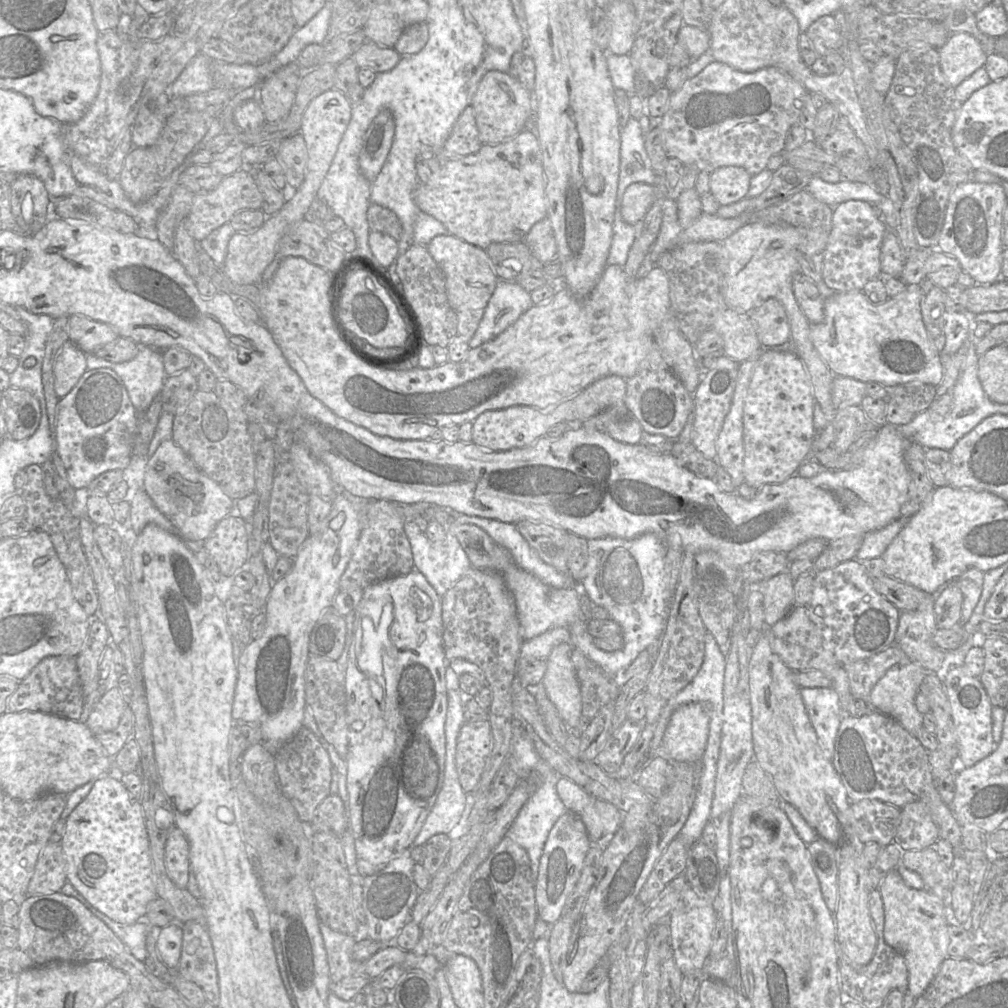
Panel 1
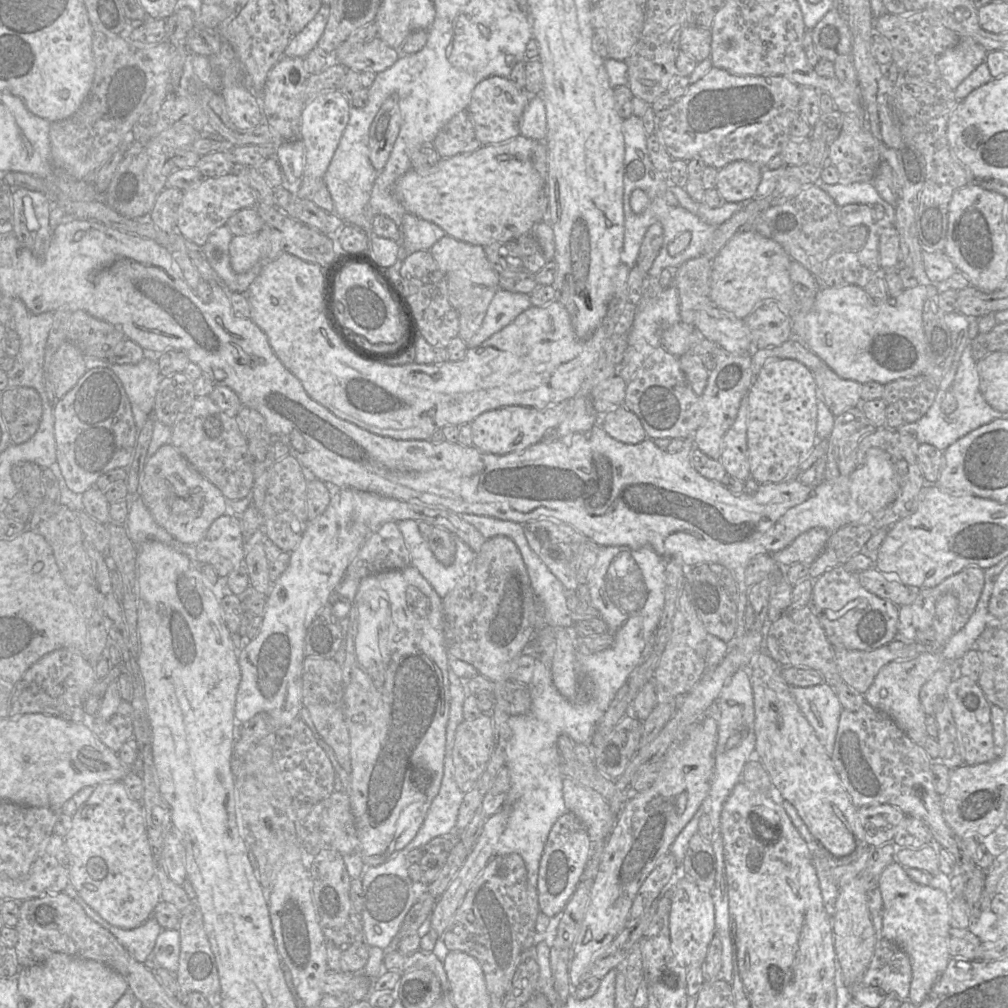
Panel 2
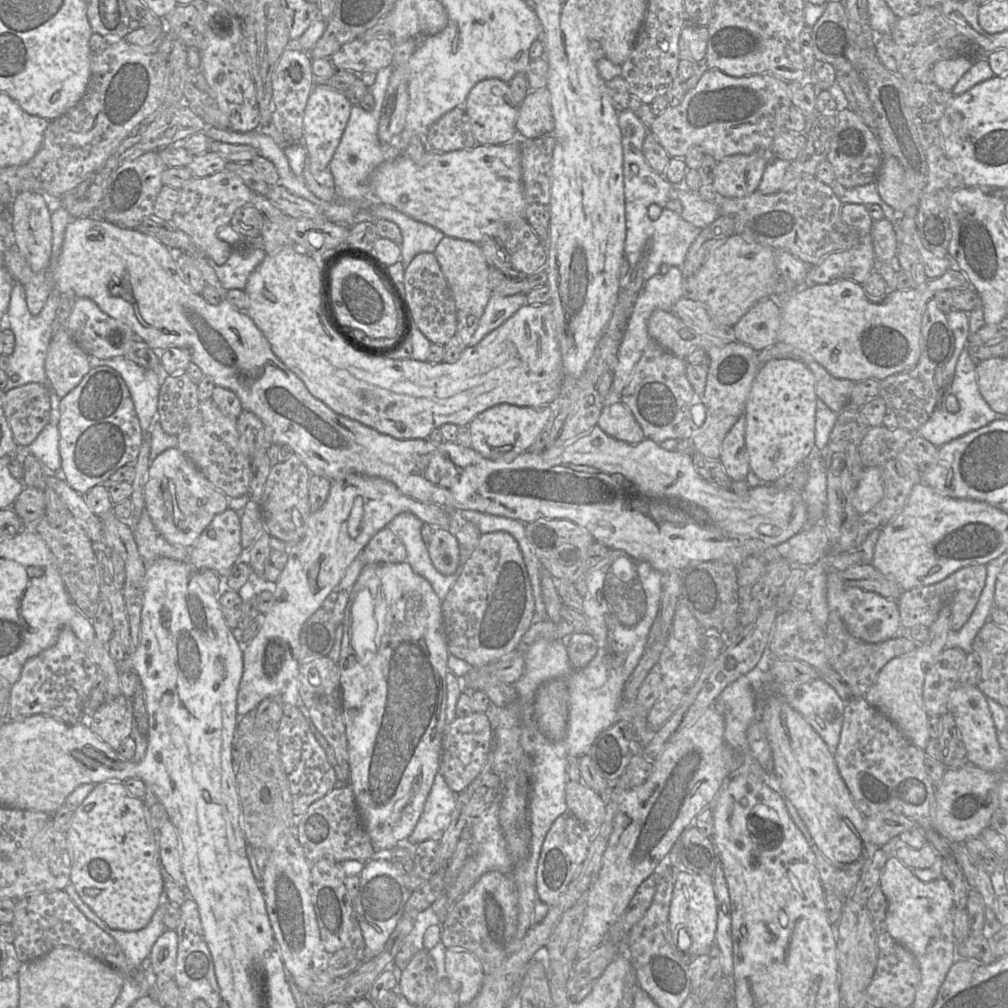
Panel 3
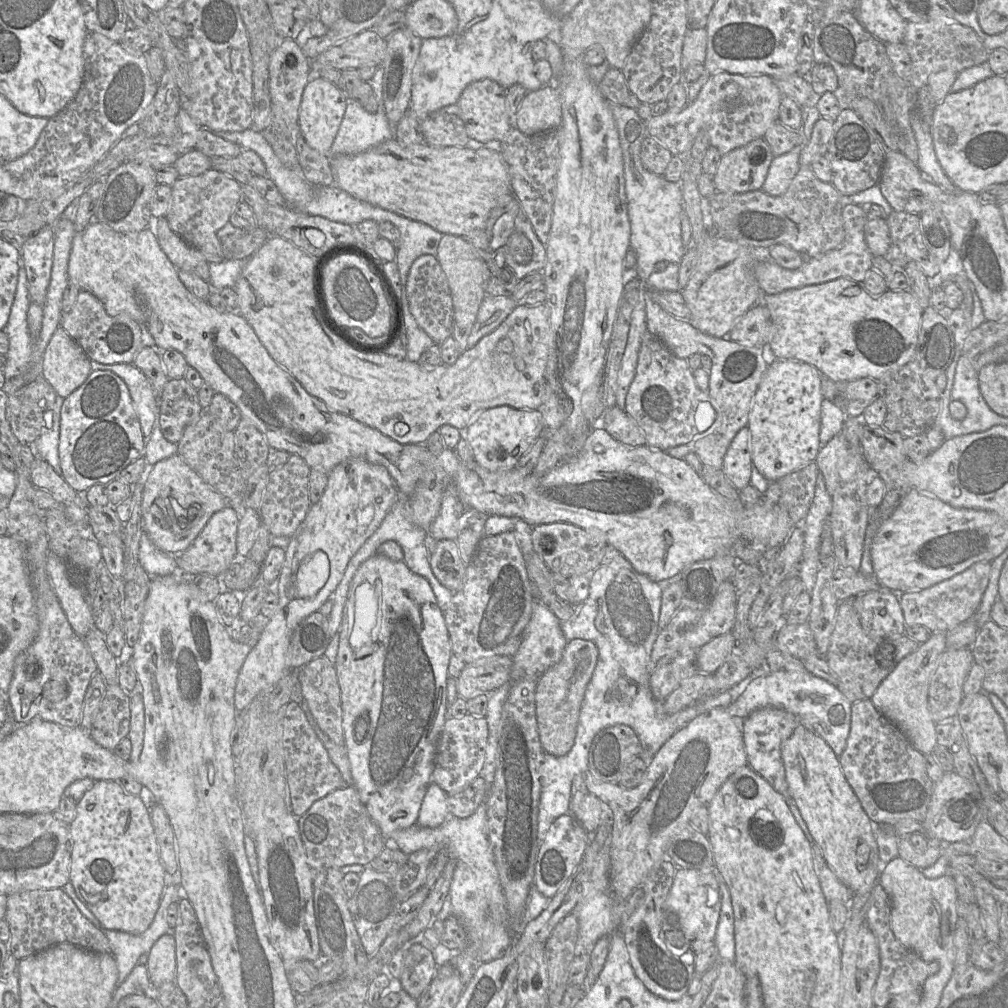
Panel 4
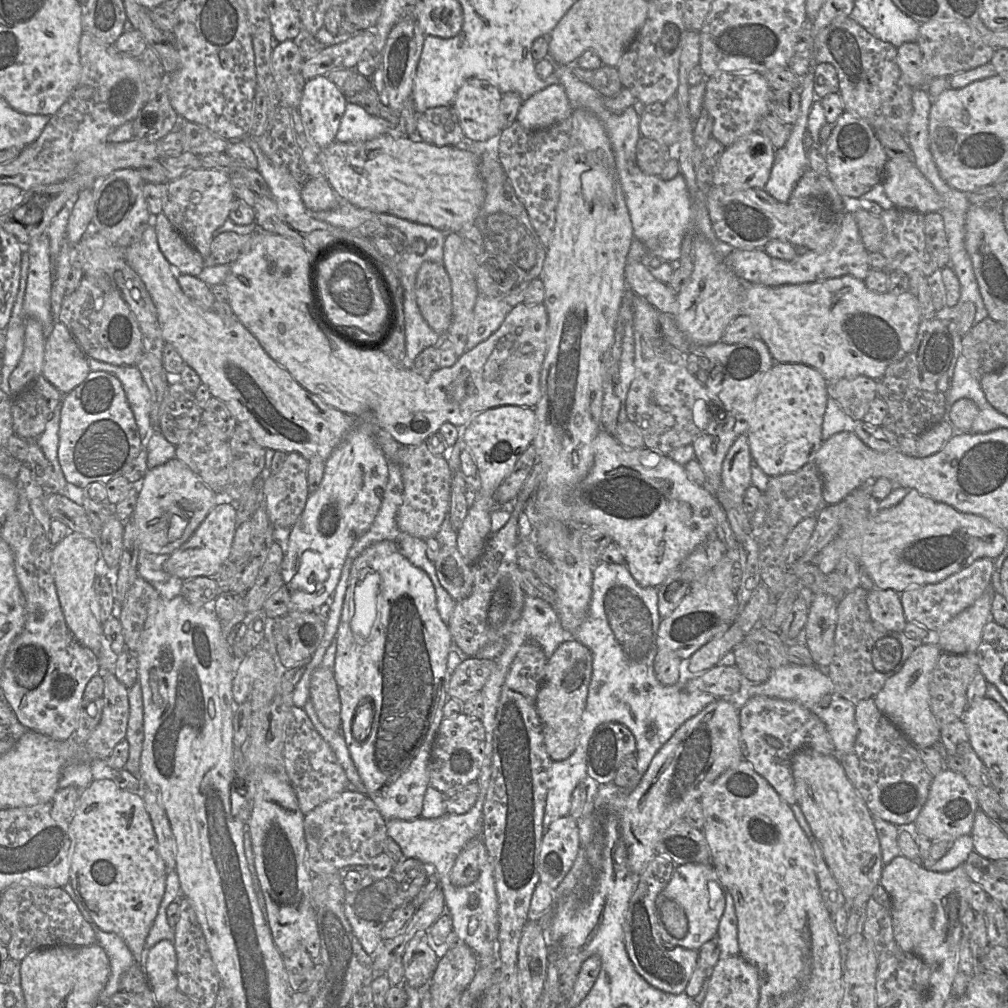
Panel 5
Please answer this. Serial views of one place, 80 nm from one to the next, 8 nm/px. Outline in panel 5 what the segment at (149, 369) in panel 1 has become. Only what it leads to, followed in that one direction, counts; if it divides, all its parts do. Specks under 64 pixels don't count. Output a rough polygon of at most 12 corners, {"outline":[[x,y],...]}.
{"outline":[[90,357],[91,372],[119,379],[144,449],[151,426],[150,392],[135,365],[115,366]]}

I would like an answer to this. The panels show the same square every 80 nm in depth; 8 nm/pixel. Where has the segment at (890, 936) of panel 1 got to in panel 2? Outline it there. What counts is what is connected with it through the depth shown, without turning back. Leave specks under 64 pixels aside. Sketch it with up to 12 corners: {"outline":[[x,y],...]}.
{"outline":[[884,869],[883,936],[909,956],[908,999],[951,958],[950,898]]}

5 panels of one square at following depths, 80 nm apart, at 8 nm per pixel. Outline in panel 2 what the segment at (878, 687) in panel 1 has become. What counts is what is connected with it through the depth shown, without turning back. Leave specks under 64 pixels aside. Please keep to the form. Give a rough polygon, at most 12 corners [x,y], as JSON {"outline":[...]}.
{"outline":[[940,651],[885,665],[864,695],[917,745],[928,735],[921,687]]}

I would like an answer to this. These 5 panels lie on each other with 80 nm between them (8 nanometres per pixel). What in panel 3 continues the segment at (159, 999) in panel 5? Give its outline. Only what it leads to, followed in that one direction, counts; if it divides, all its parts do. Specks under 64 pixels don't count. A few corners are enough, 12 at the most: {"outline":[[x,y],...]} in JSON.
{"outline":[[166,929],[152,947],[155,975],[175,976],[176,930]]}

